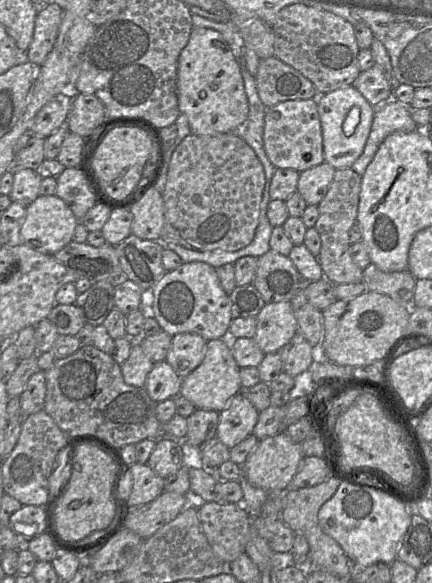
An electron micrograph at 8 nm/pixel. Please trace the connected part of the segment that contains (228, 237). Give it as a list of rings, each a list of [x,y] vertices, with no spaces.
[[[239,134],[188,135],[176,147],[170,159],[167,181],[162,192],[164,226],[161,242],[164,245],[179,244],[198,251],[235,252],[245,248],[255,236],[264,187],[263,165]]]

